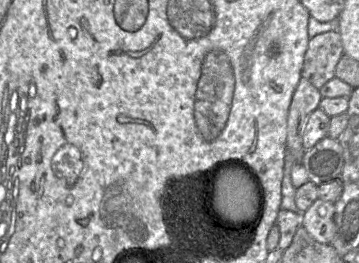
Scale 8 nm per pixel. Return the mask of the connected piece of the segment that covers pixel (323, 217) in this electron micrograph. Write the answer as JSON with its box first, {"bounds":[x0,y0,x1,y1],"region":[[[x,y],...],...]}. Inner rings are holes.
{"bounds":[301,199,336,244],"region":[[[317,199],[305,212],[301,212],[301,225],[318,242],[331,244],[336,224],[334,203]]]}

